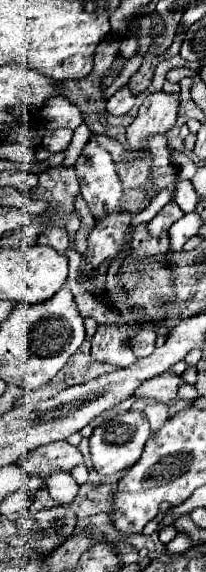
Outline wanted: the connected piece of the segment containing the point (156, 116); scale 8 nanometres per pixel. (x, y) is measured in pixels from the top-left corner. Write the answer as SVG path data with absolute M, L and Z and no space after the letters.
M153 91L143 99L137 117L127 127L127 149L129 151L147 151L141 147L143 137L153 133L165 133L175 125L175 117L181 105L181 93Z

